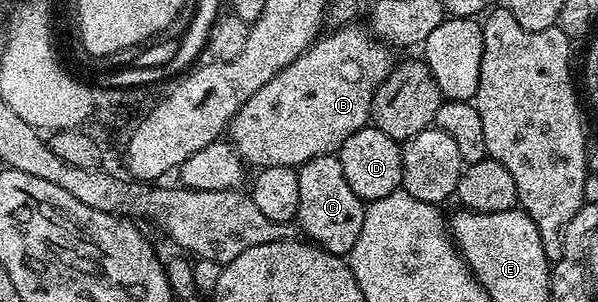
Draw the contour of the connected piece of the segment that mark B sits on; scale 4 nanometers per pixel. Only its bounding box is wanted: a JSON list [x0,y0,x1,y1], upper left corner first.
[228,25,394,168]

